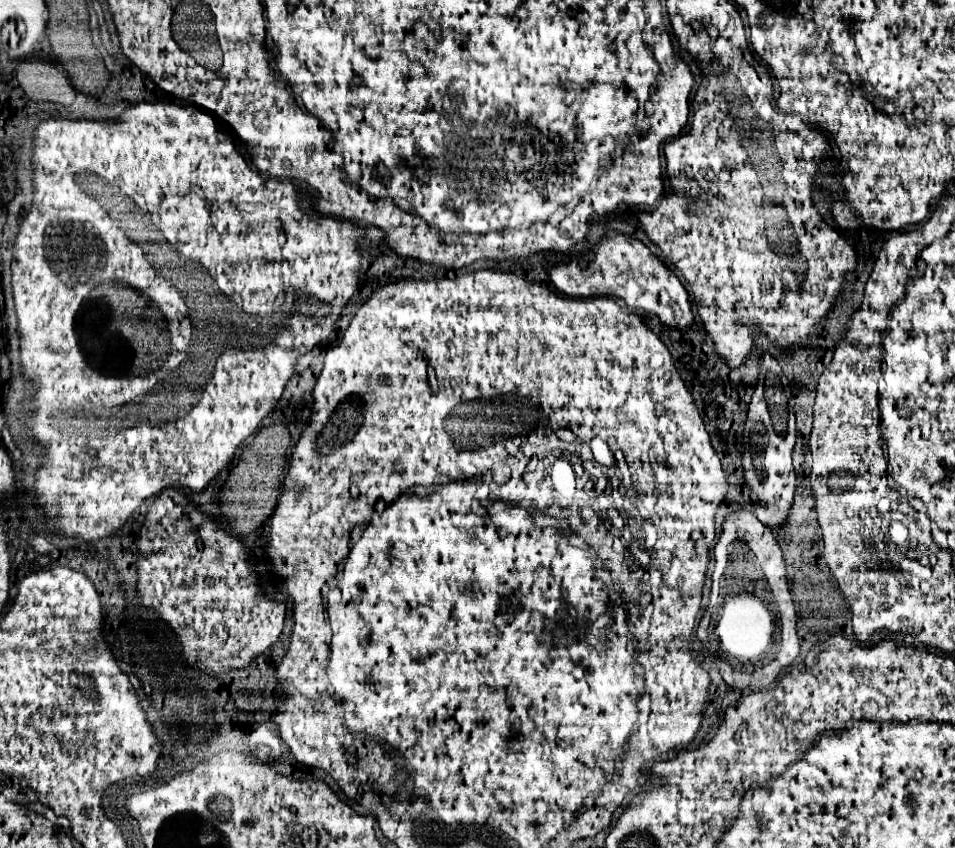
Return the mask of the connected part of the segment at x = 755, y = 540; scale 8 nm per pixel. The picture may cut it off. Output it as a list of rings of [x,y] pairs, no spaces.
[[[735,506],[733,514],[725,518],[723,522],[723,532],[719,536],[719,542],[715,544],[715,576],[713,576],[713,586],[725,580],[727,576],[735,580],[741,580],[741,576],[749,576],[749,580],[763,578],[767,582],[769,592],[773,594],[777,602],[777,612],[781,620],[781,652],[783,652],[783,670],[793,664],[793,660],[799,656],[799,636],[797,636],[797,616],[795,616],[795,606],[791,600],[791,592],[787,586],[787,576],[785,576],[785,560],[781,546],[773,534],[773,530],[767,524],[761,524],[755,514],[743,506]]]

